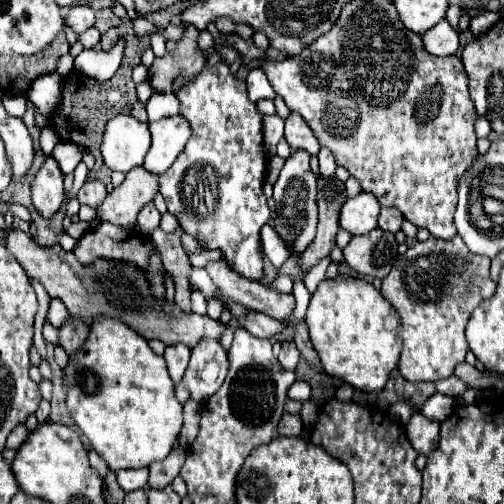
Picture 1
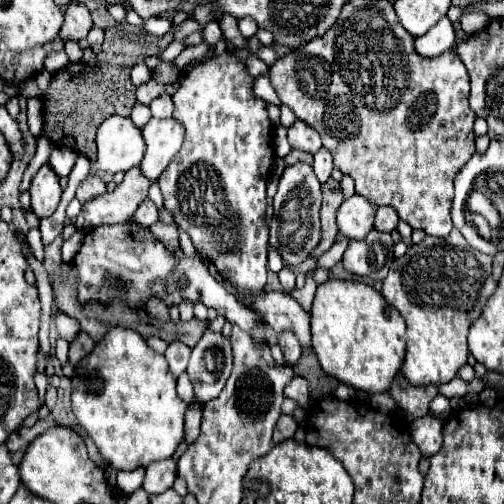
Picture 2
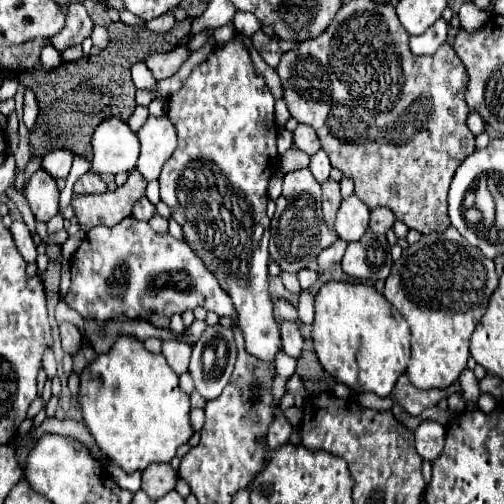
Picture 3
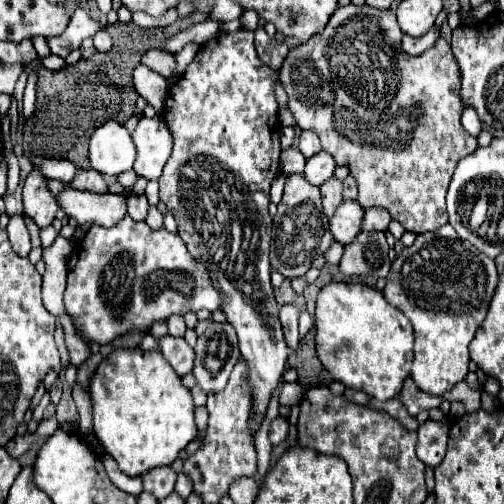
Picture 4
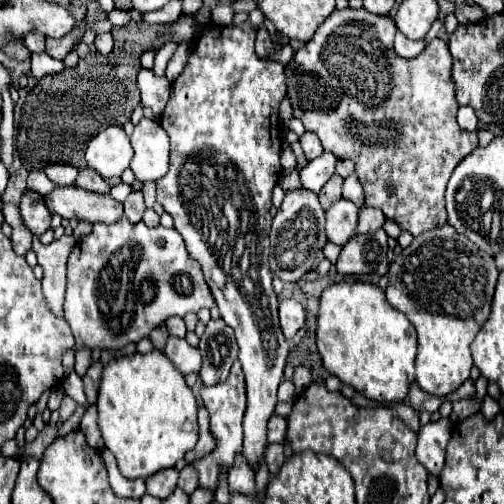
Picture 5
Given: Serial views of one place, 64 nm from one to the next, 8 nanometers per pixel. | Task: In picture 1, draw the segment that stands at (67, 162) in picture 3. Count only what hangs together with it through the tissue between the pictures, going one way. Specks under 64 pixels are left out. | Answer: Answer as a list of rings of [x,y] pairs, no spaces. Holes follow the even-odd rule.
[[[58,142],[56,148],[54,148],[54,152],[52,152],[52,156],[60,164],[62,174],[70,174],[82,162],[82,152],[84,150],[78,148],[72,142]]]

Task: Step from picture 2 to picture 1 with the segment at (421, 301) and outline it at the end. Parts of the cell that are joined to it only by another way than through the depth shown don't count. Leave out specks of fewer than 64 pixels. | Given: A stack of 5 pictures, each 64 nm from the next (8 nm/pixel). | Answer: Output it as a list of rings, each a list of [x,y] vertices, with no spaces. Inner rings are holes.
[[[458,234],[450,240],[430,236],[426,242],[418,242],[412,248],[408,248],[408,252],[404,256],[398,256],[396,264],[392,264],[392,272],[382,280],[380,292],[402,318],[404,346],[398,370],[406,380],[436,382],[442,378],[450,378],[454,374],[454,368],[460,362],[464,362],[468,352],[468,344],[464,338],[466,324],[474,308],[478,308],[480,302],[488,300],[496,292],[496,284],[492,282],[488,270],[490,270],[490,258],[472,254]]]

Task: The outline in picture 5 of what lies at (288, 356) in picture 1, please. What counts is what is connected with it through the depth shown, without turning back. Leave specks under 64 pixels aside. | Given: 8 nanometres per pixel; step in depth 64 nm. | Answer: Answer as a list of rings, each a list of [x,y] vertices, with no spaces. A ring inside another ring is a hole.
[[[282,300],[280,302],[280,324],[282,324],[282,332],[286,336],[286,340],[292,340],[292,336],[296,336],[296,332],[304,326],[304,306],[298,304],[296,300]]]

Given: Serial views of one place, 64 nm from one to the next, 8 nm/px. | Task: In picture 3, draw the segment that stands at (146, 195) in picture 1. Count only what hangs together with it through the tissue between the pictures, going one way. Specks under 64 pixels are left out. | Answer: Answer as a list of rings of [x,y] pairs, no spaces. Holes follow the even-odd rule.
[[[132,170],[128,182],[116,188],[114,192],[88,194],[88,196],[74,194],[70,206],[74,208],[82,232],[88,232],[98,224],[114,226],[120,220],[128,218],[132,214],[134,202],[140,200],[144,192],[146,192],[146,180],[140,176],[140,172]]]

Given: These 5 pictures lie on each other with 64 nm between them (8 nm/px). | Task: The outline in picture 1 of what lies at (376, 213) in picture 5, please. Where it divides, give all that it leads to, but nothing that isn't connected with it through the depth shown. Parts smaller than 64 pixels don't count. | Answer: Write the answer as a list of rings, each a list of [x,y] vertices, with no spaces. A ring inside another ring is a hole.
[[[382,208],[380,216],[378,216],[378,228],[386,230],[386,232],[398,232],[402,226],[402,212],[398,212],[396,208]]]

